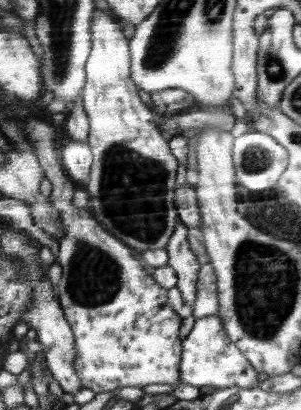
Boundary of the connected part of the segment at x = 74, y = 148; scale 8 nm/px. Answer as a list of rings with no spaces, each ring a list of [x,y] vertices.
[[[71,141],[60,149],[63,168],[67,177],[75,183],[88,183],[94,156],[89,141]]]

